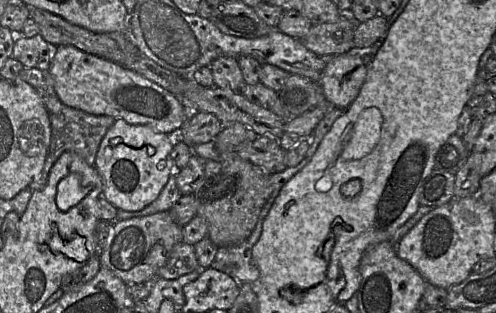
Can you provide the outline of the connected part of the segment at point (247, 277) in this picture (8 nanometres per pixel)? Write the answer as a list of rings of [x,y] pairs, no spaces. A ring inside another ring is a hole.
[[[258,220],[251,235],[242,243],[221,247],[208,267],[225,272],[239,282],[251,284],[256,295],[260,289],[260,270],[252,258],[252,248],[261,235],[263,221]]]

